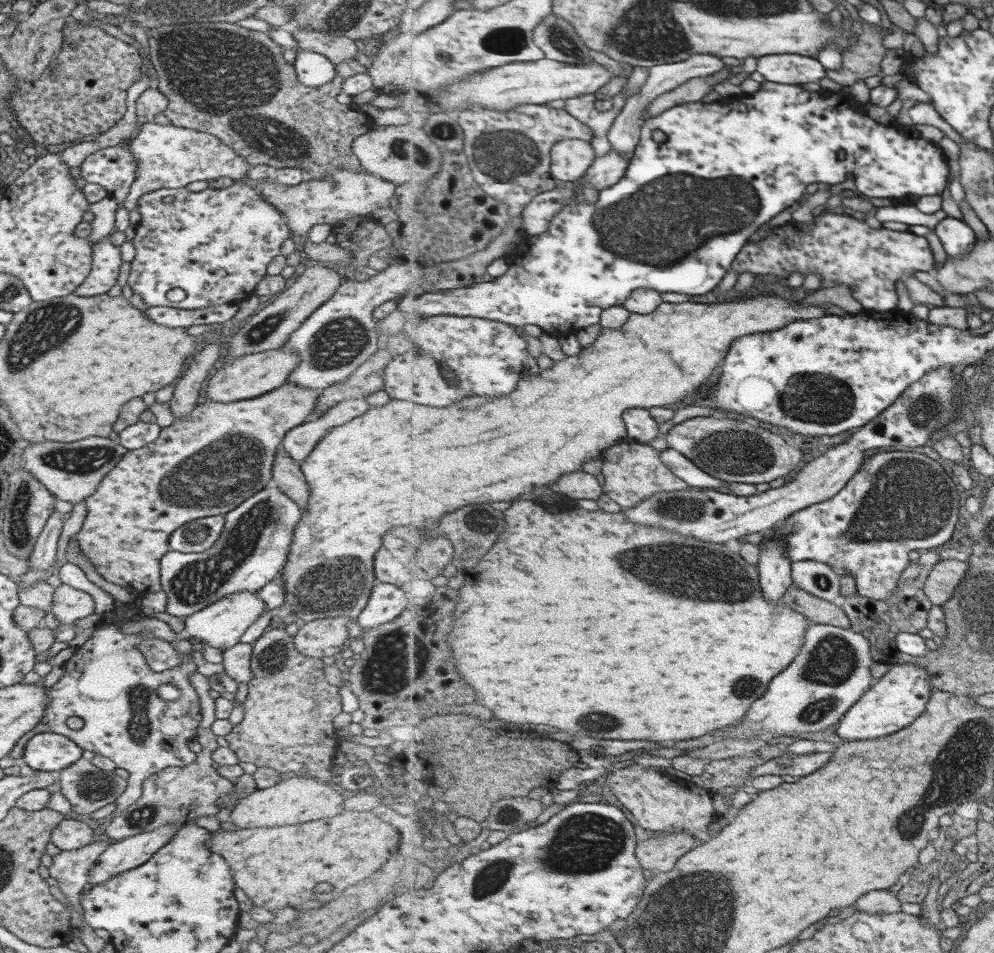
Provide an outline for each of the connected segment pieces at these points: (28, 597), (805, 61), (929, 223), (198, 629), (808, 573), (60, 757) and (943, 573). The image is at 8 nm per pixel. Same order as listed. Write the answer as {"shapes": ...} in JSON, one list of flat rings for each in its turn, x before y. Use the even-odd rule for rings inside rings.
{"shapes":[[[46,581,29,584,29,586,20,586,19,604,31,606,32,608,42,608,45,614,45,621,49,628,58,632,62,626,61,622,52,616,51,606,55,593,54,587]],[[775,54,760,57,758,69,767,80,780,84,819,83,822,78,829,76,827,68,811,56,801,54]],[[896,205,879,207,876,219,882,224,885,222,899,222,908,226,922,225,930,230,935,230,938,224,942,223,948,217,943,210,935,214,924,214,916,205]],[[247,590,235,592,186,617,182,636,188,640,189,638,195,639,197,643,202,640,212,648,227,649,238,644,240,636,244,634,245,630,265,612,265,604,260,600,257,592,248,592]],[[801,560,793,563,793,575,795,584,814,596,834,603,843,600,842,575,832,565,819,560]],[[59,733,36,734,26,744,21,764,33,771,56,771,76,763,83,748]],[[944,556,940,564,932,568,927,579,927,595,932,602,945,607,956,596,970,569,970,561,968,563]]]}

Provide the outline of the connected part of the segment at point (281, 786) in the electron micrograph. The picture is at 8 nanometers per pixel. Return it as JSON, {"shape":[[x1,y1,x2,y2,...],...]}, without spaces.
{"shape":[[295,777,276,783,265,789,256,789,246,796,231,811,232,824,238,829,273,828,291,826,320,820,342,812,344,796,337,792,333,783,318,782,306,777]]}

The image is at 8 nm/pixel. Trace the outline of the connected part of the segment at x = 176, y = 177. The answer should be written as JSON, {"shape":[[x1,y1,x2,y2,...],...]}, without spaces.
{"shape":[[140,120,139,132,122,145,133,154,137,172,129,195,123,202,126,211,136,209,137,202,147,192,182,188,190,182,208,182,222,176,228,176,236,182,244,182,251,167,243,156,238,155,217,136,173,124,158,124,152,120]]}

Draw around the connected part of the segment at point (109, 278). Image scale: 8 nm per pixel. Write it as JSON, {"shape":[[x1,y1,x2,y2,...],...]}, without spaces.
{"shape":[[109,239,95,243,92,248,92,268,90,276,84,280,80,288,76,288,74,295,92,297,107,294,117,284,120,273,122,253]]}

